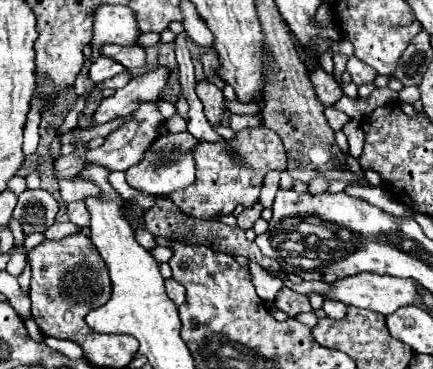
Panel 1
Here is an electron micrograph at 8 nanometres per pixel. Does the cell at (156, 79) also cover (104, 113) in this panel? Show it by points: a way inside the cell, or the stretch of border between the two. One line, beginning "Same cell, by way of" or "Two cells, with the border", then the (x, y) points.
Same cell, by way of (127, 99)

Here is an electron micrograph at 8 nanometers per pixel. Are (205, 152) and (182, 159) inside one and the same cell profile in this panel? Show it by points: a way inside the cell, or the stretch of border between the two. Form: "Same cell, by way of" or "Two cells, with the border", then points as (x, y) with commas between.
Two cells, with the border (167, 197), (169, 194), (179, 191), (180, 189), (191, 187), (191, 184), (195, 183), (196, 168), (192, 151), (200, 141)

